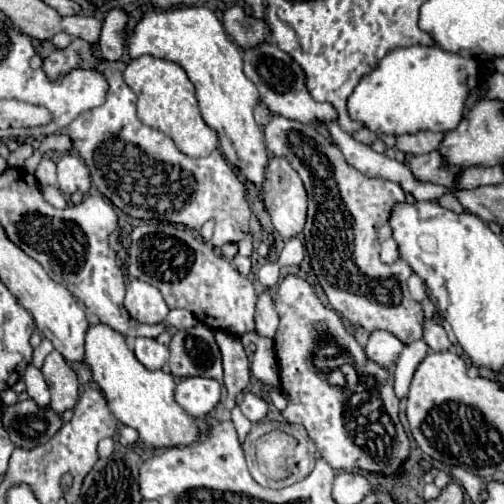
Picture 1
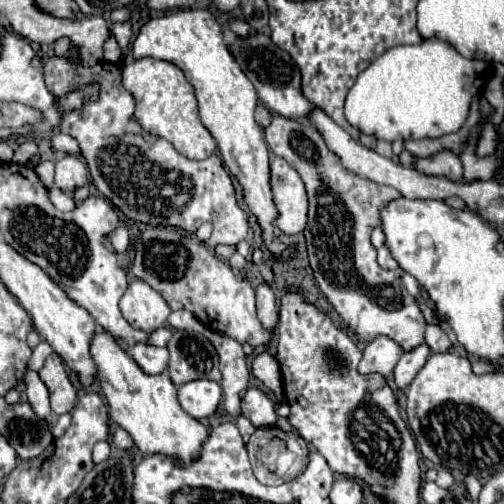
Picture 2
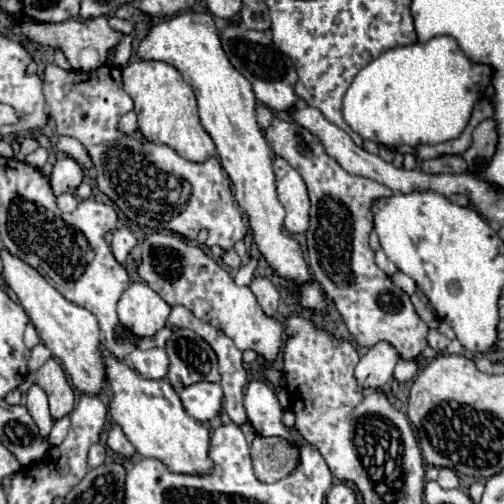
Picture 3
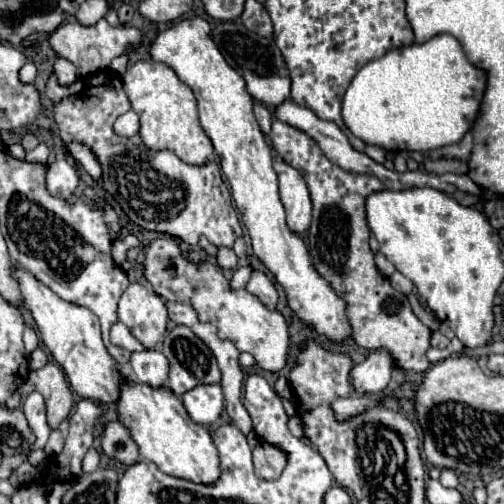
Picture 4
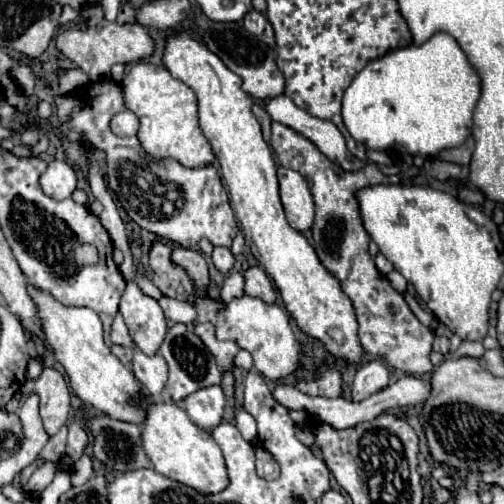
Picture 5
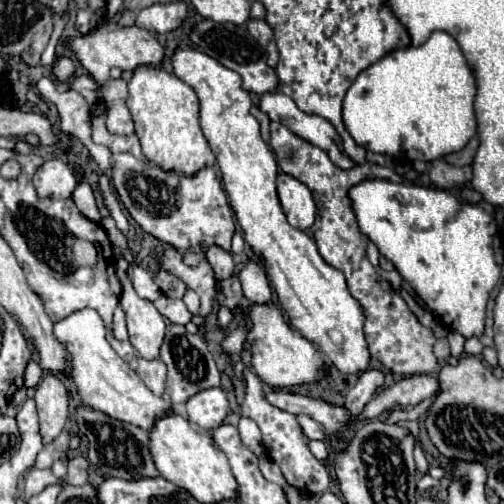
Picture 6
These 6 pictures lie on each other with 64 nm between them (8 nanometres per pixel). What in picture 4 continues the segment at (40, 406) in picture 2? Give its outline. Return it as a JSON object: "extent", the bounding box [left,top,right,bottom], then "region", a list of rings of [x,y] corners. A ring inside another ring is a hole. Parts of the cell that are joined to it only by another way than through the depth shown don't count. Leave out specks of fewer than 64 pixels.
{"extent":[22,392,50,448],"region":[[[40,392],[28,394],[26,402],[22,404],[22,410],[24,410],[24,414],[30,422],[30,428],[38,436],[36,444],[32,448],[44,448],[48,434],[50,434],[50,428],[48,428],[48,422],[46,422],[46,412],[44,412],[44,396],[40,396]]]}

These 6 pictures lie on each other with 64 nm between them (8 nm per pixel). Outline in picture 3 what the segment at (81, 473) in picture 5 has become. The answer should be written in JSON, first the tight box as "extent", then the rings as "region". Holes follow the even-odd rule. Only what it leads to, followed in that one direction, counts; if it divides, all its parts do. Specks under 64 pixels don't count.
{"extent":[88,444,106,468],"region":[[[94,444],[94,446],[90,448],[90,454],[88,454],[88,464],[90,464],[90,468],[100,466],[100,464],[104,462],[104,458],[106,458],[106,446]]]}

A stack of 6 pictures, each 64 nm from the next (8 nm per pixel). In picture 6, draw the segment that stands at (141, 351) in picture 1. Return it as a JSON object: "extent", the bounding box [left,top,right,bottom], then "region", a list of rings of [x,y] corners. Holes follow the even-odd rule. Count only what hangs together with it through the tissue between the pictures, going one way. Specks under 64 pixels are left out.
{"extent":[136,356,166,396],"region":[[[138,356],[138,370],[136,372],[144,380],[144,384],[156,396],[162,396],[164,386],[166,386],[166,368],[164,368],[164,362],[160,358],[156,358],[156,360],[144,360],[142,356]]]}

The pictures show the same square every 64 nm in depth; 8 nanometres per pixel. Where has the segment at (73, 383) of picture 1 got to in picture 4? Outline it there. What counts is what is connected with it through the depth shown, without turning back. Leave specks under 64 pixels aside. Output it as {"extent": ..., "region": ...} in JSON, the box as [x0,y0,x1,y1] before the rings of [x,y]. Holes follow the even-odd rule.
{"extent":[20,362,74,428],"region":[[[48,362],[40,370],[32,370],[26,382],[20,386],[20,394],[26,396],[30,390],[38,390],[44,396],[48,424],[50,428],[58,428],[58,424],[68,418],[74,404],[64,372],[54,362]]]}

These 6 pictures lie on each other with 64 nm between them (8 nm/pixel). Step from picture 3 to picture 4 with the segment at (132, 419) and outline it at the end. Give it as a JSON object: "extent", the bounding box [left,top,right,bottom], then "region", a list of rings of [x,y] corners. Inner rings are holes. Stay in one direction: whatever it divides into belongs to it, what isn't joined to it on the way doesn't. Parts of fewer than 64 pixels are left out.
{"extent":[116,376,220,484],"region":[[[122,376],[116,412],[120,416],[120,422],[128,428],[128,432],[132,432],[132,440],[136,440],[142,460],[154,462],[162,472],[176,478],[186,478],[202,484],[212,484],[218,480],[220,460],[208,428],[196,424],[188,416],[182,400],[172,390],[168,390],[166,386],[152,388],[148,384],[140,384],[128,376]]]}

